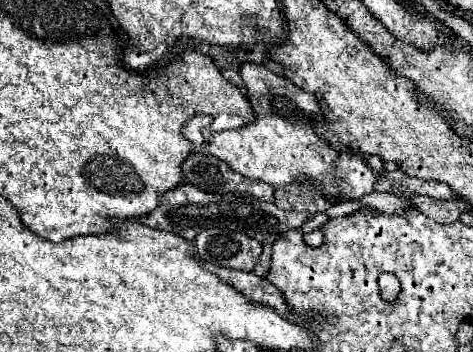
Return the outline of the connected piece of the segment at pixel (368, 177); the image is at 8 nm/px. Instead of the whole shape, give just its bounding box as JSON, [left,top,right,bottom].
[183,63,379,203]

